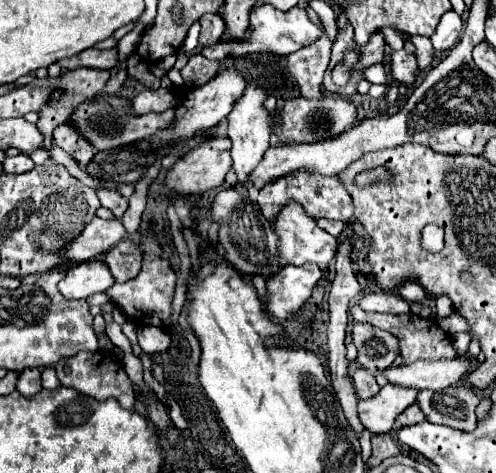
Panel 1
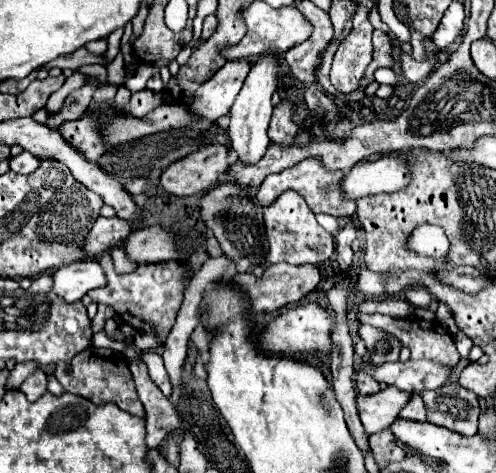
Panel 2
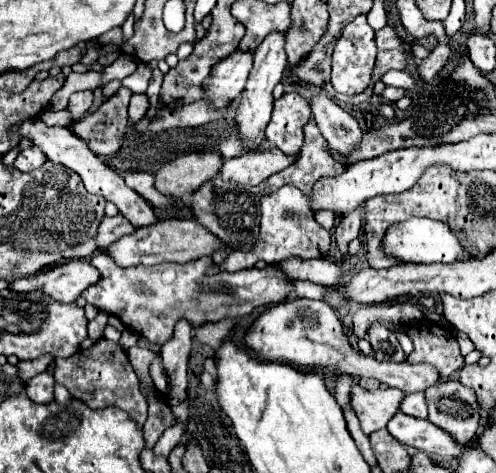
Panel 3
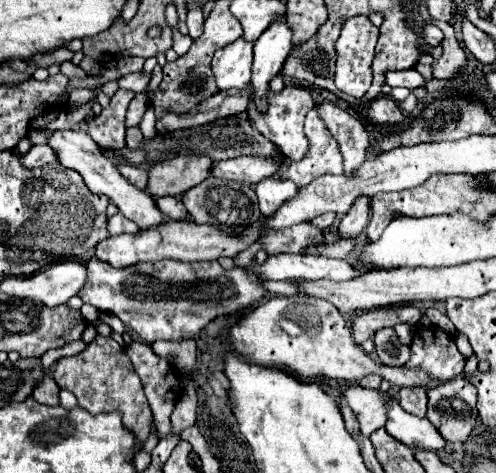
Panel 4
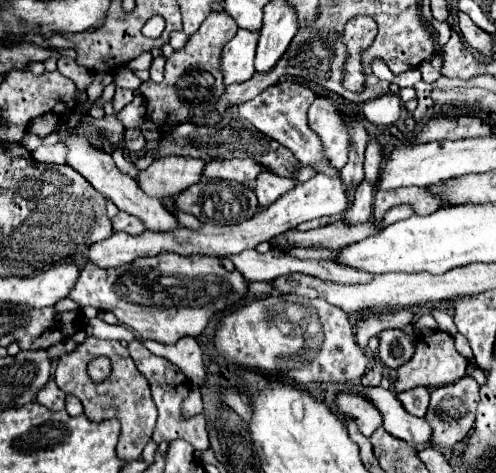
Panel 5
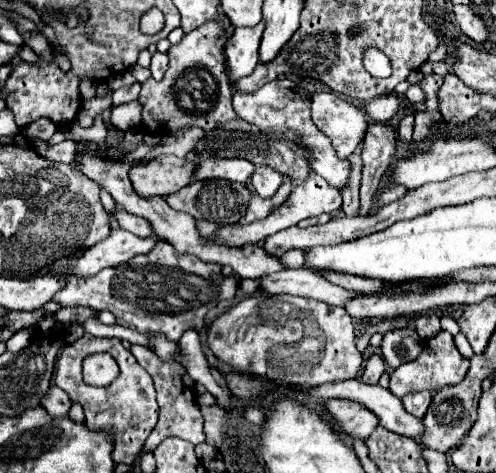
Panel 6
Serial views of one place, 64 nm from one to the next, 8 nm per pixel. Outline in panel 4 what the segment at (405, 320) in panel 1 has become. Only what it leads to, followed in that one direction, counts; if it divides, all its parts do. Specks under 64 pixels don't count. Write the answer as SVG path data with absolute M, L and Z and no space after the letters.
M414 326L412 356L406 362L408 368L422 368L432 374L434 380L446 382L464 372L464 356L458 352L454 336L446 334L442 328Z

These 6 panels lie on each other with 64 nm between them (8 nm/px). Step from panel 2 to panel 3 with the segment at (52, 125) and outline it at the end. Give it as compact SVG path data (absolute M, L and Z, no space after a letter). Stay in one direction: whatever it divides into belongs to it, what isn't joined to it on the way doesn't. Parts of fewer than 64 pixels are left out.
M90 90L74 92L68 102L68 112L74 120L80 120L90 110L90 106L92 106L92 92Z

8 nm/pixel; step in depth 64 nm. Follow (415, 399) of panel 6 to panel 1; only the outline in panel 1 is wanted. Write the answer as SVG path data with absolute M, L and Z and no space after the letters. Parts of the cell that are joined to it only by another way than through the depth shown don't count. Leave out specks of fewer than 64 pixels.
M412 404L412 406L408 406L408 408L396 418L396 428L404 428L404 426L412 426L412 424L420 424L420 422L424 422L424 420L426 420L426 418L422 416L418 404Z

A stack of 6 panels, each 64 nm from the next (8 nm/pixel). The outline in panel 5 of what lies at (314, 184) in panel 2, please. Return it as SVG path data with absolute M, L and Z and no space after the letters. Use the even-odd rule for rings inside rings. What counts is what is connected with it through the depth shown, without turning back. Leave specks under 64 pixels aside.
M316 98L314 100L314 104L308 110L308 126L312 128L312 132L316 132L316 136L320 136L320 142L324 144L324 156L326 156L328 164L332 164L332 168L336 168L336 170L342 170L344 162L348 160L350 142L348 142L348 130L342 122L342 114L330 98ZM298 166L294 172L292 172L292 178L296 180L296 182L306 182L306 180L310 180L312 176L316 176L318 172L316 172L316 168L312 168L312 166Z

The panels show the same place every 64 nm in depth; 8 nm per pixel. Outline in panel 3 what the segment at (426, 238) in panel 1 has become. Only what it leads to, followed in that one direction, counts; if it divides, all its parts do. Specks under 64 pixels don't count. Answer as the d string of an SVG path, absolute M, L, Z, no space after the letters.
M410 218L404 224L396 224L392 226L382 242L382 250L390 256L396 256L404 262L412 262L412 264L434 264L434 262L456 262L456 260L464 260L468 258L466 250L458 244L456 234L448 228L448 224L438 222L438 220L430 220L430 218Z

